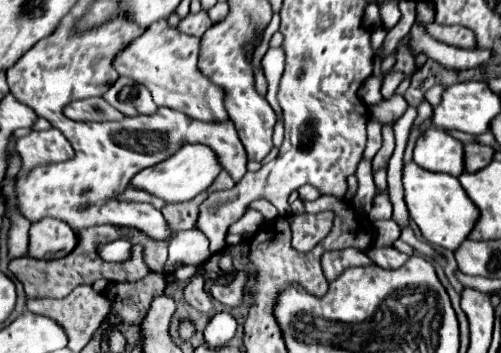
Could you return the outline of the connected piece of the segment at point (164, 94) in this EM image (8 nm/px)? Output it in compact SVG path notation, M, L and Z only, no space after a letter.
M158 20L116 54L114 68L120 76L128 76L150 88L158 106L186 112L196 120L228 120L228 112L224 108L224 90L200 72L198 56L200 38L188 36L178 28L168 26L168 20Z

